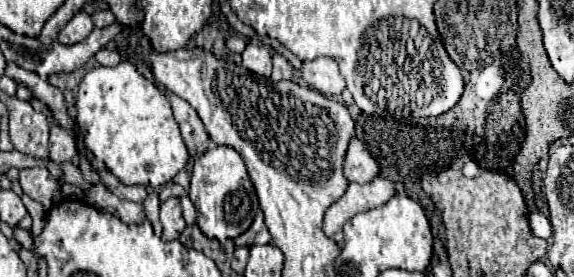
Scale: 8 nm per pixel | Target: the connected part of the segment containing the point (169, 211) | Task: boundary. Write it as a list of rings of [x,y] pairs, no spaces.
[[[168,198],[160,208],[160,224],[162,224],[162,238],[164,240],[178,240],[186,222],[182,218],[182,208],[178,198]]]

